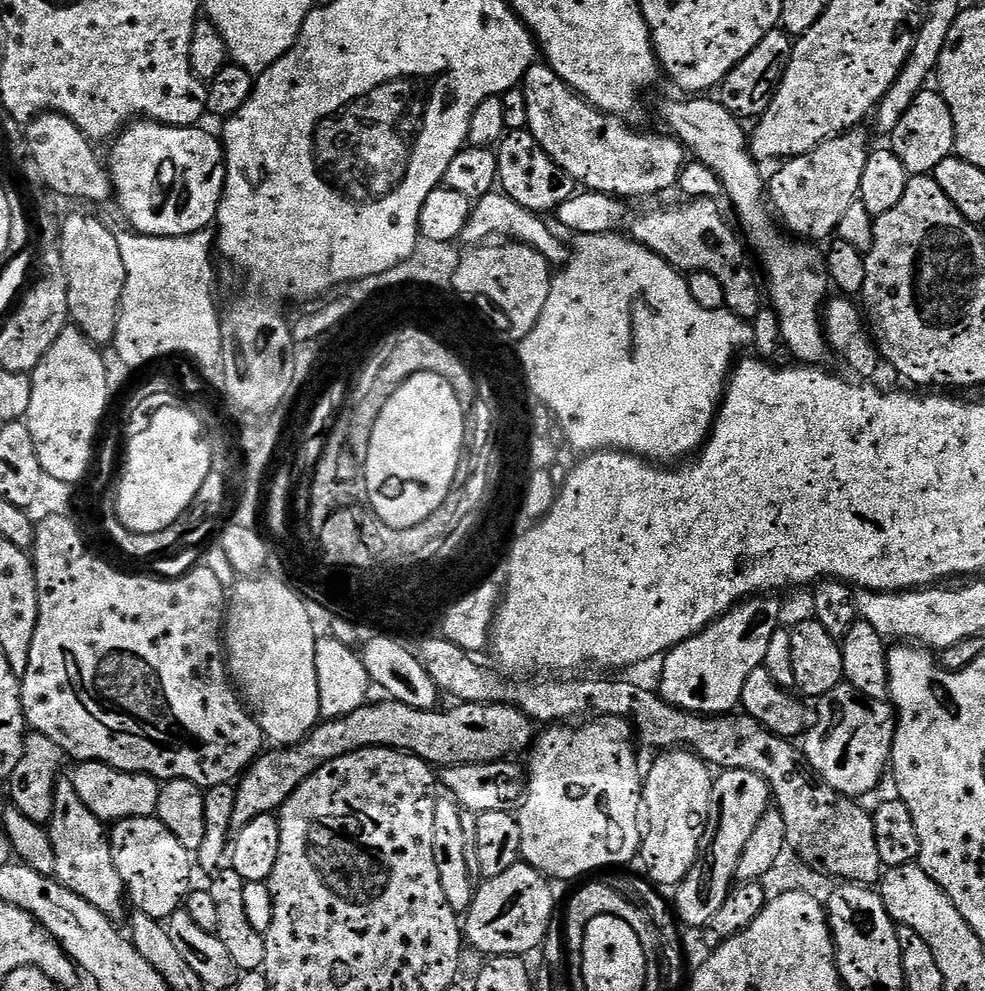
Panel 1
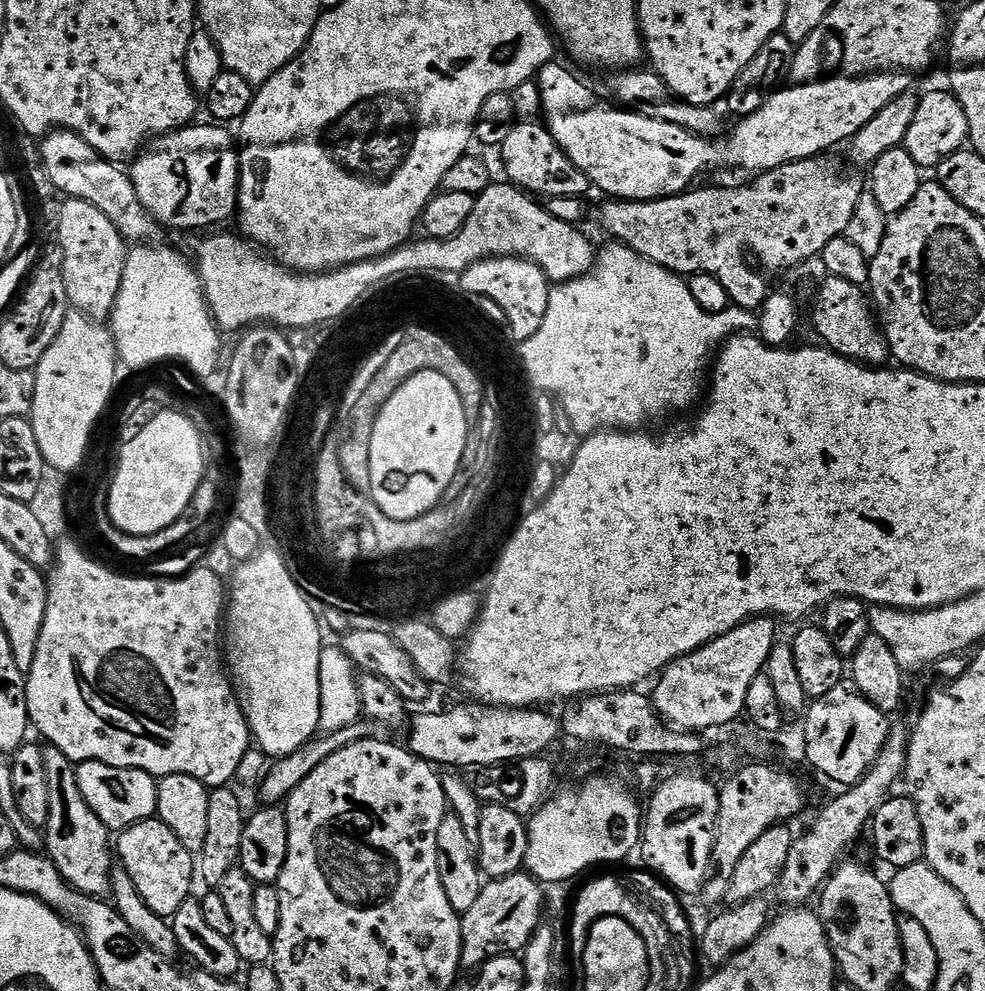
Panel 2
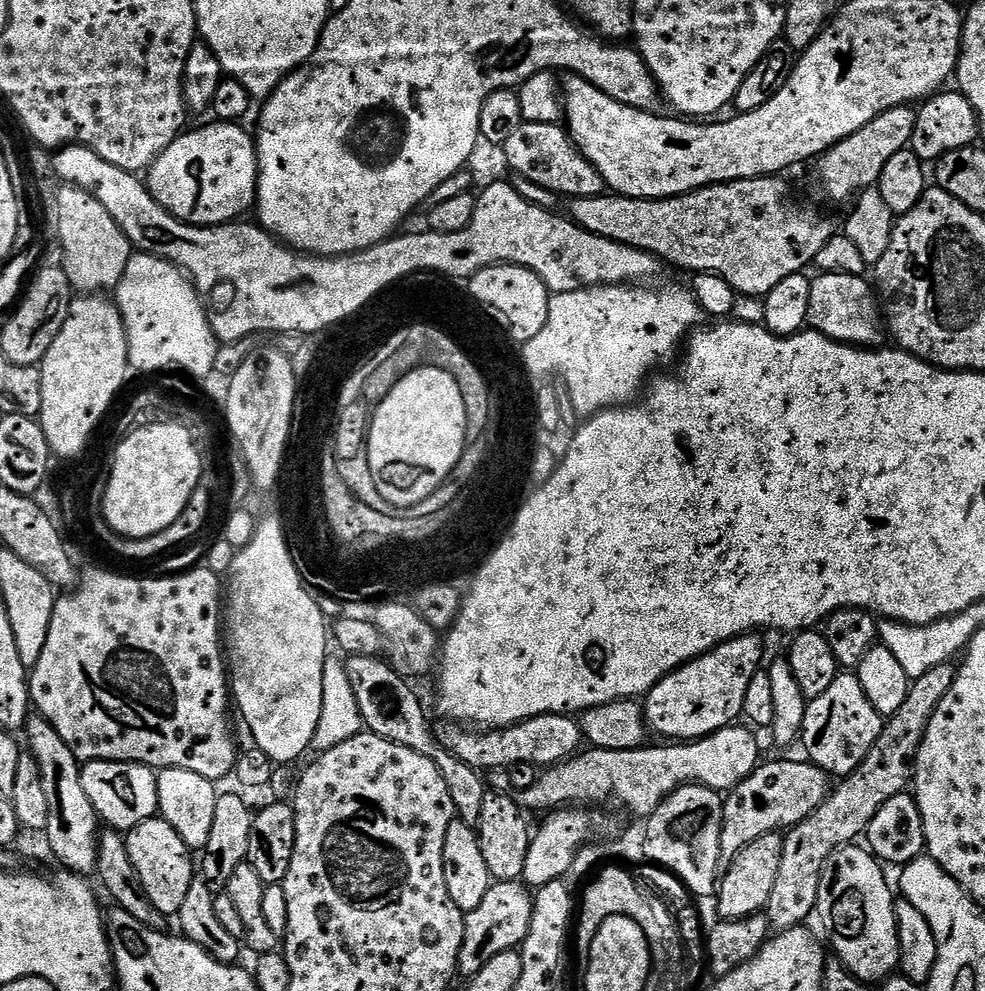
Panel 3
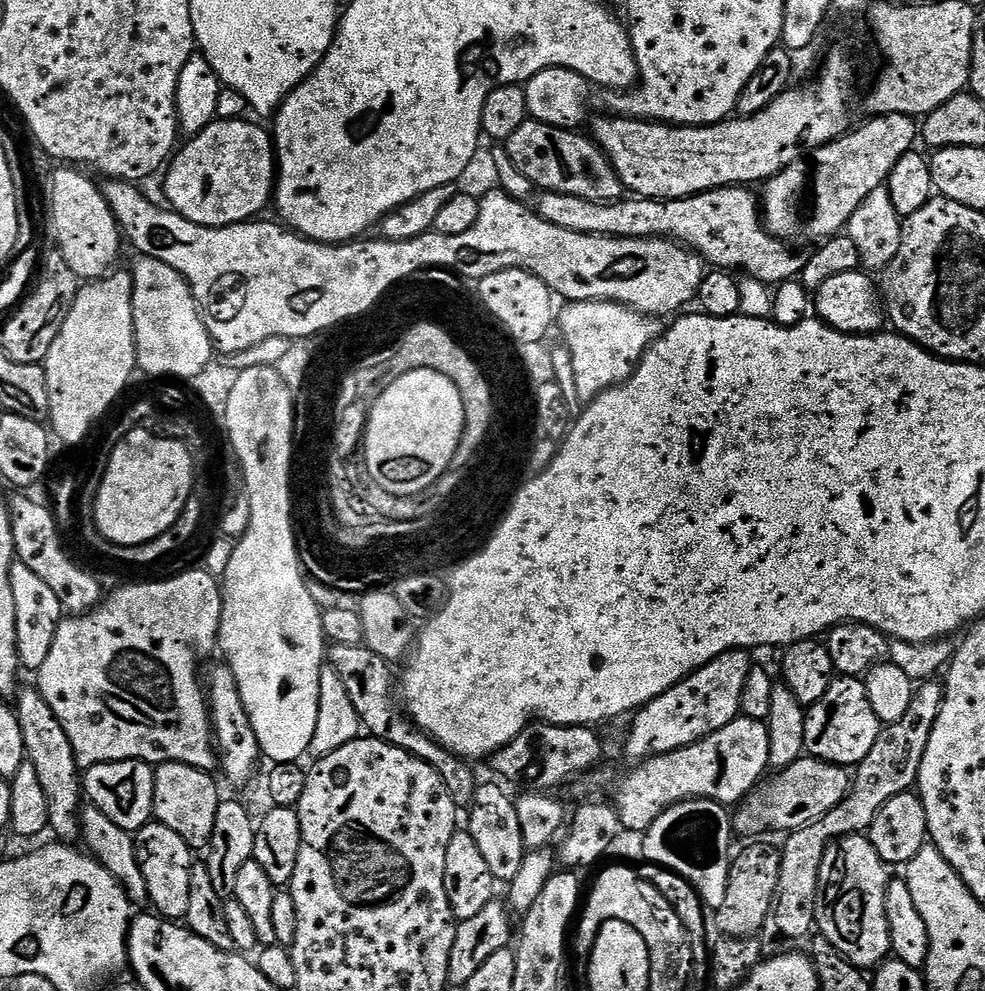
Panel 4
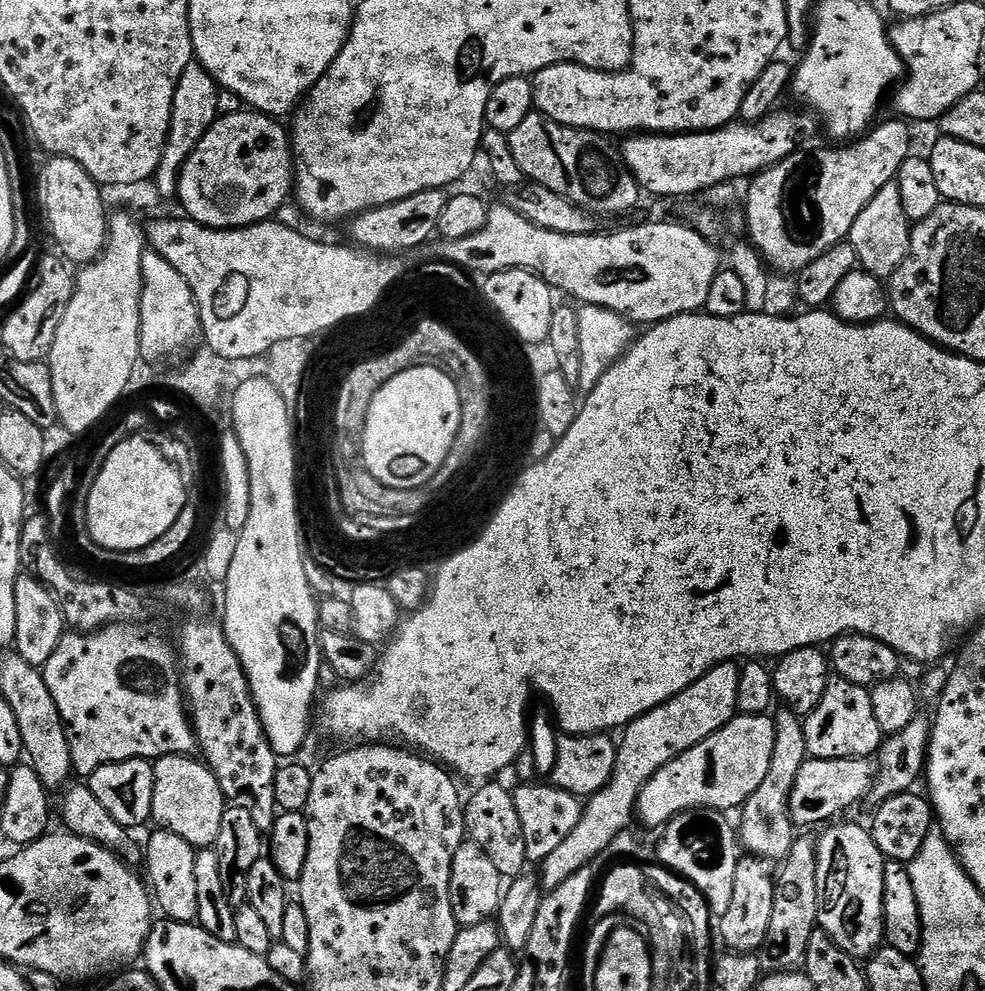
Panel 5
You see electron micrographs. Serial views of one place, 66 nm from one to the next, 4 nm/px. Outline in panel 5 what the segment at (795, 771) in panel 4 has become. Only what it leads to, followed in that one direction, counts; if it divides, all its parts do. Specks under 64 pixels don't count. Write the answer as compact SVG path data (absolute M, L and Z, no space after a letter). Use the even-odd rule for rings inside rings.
M810 758L798 770L798 778L792 787L788 809L792 811L792 822L797 826L803 824L827 825L835 821L836 816L843 808L852 808L863 796L867 797L872 791L872 784L876 781L876 766L871 759L861 758L859 760L847 760L846 758Z

